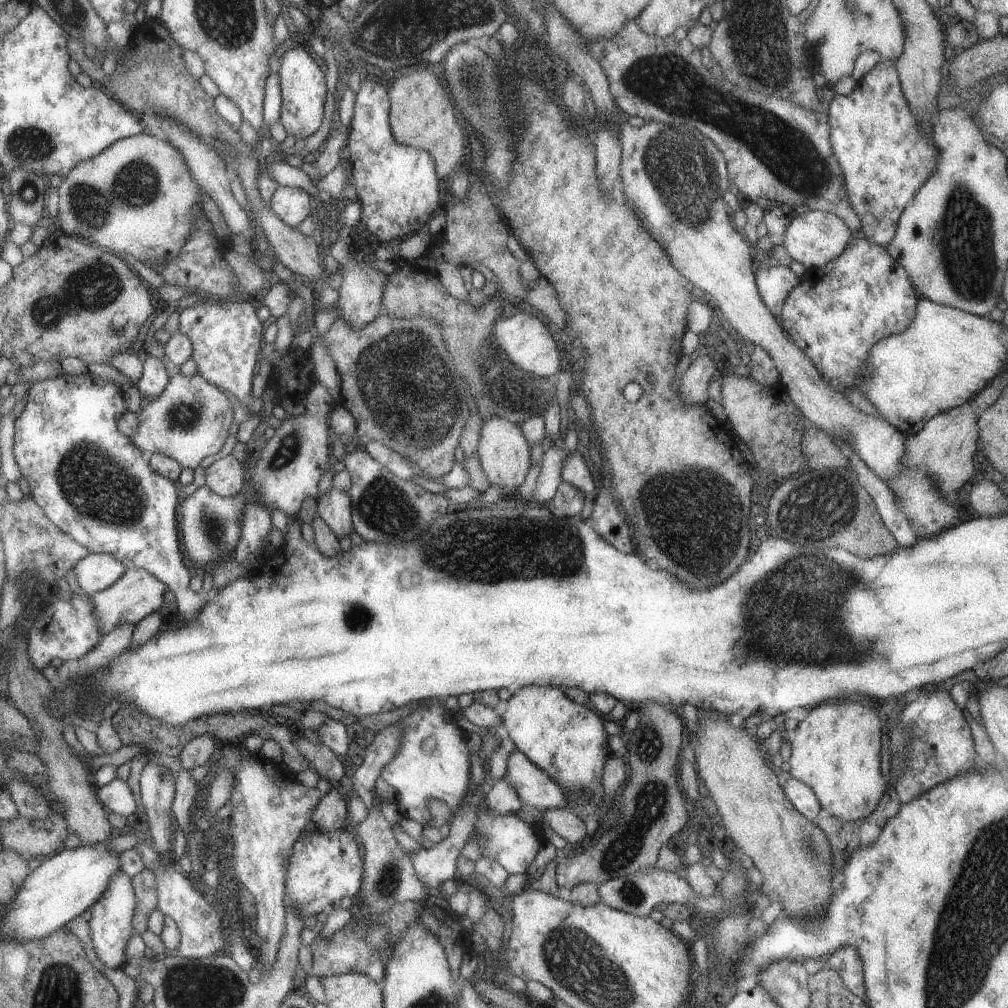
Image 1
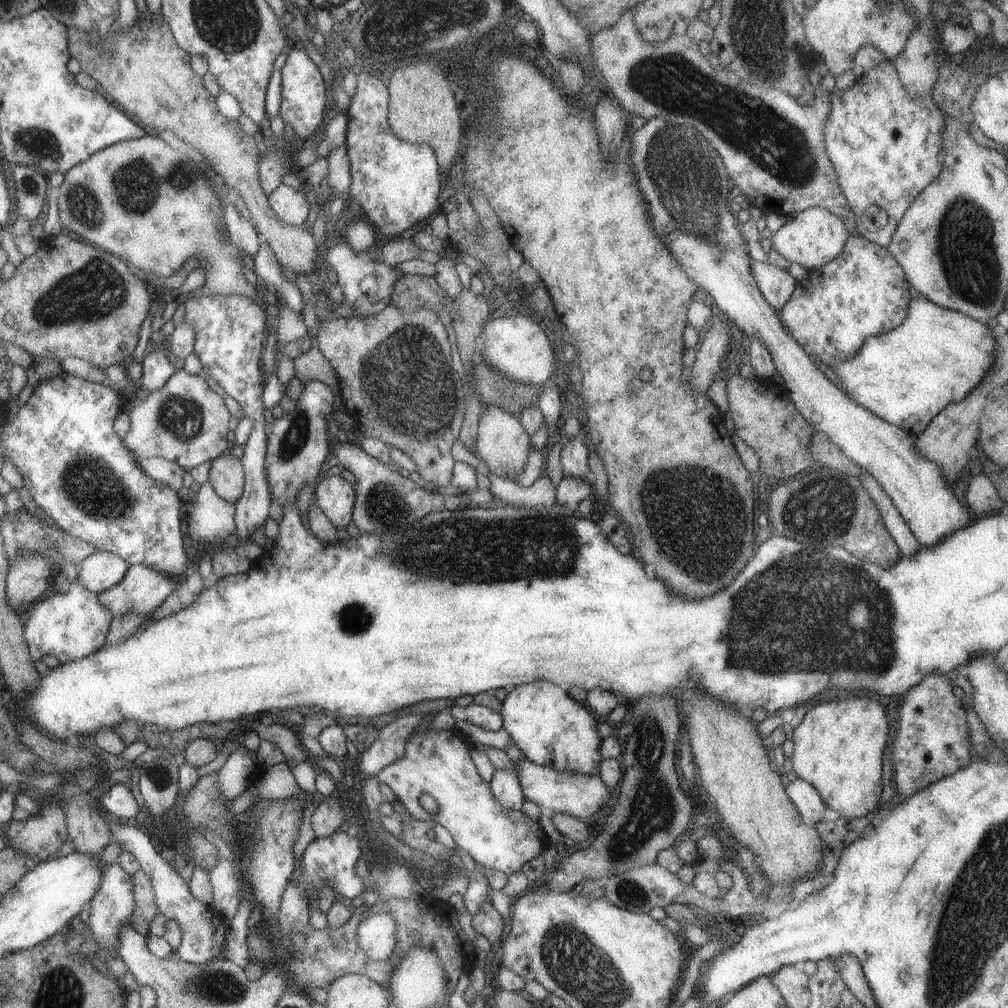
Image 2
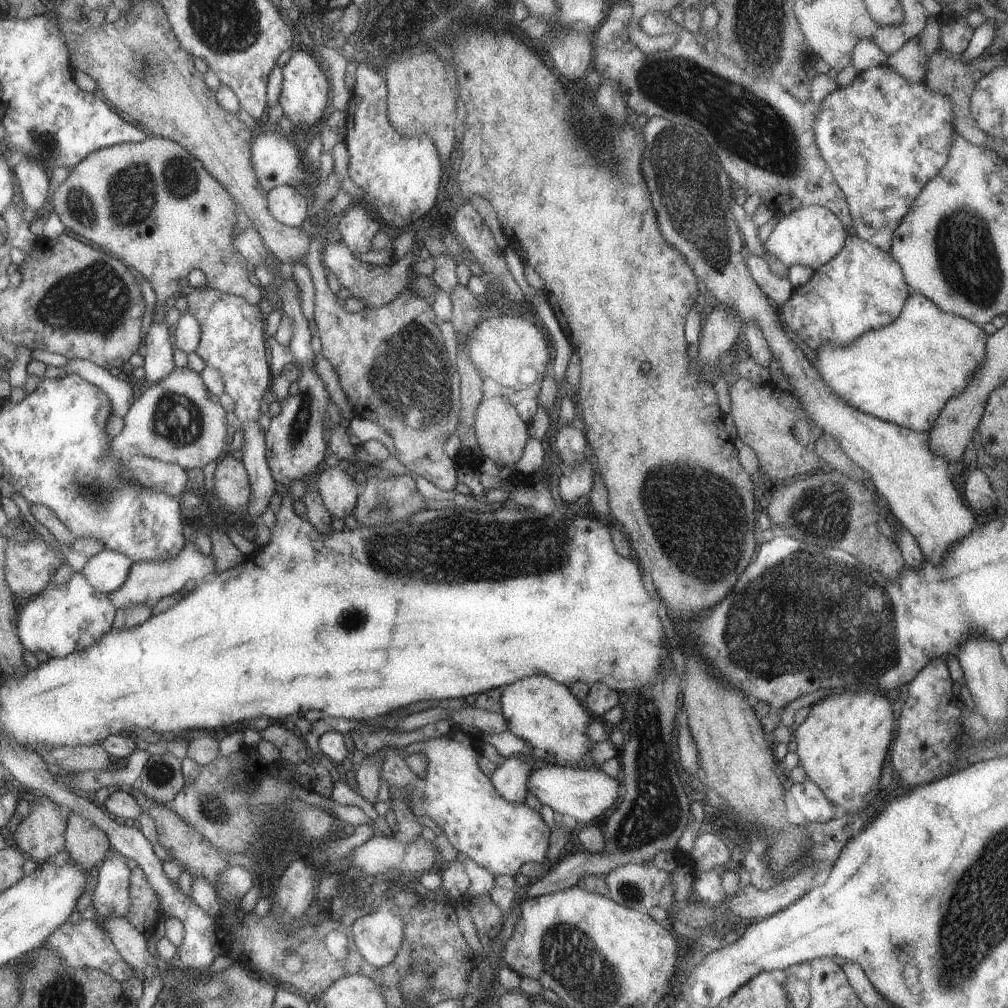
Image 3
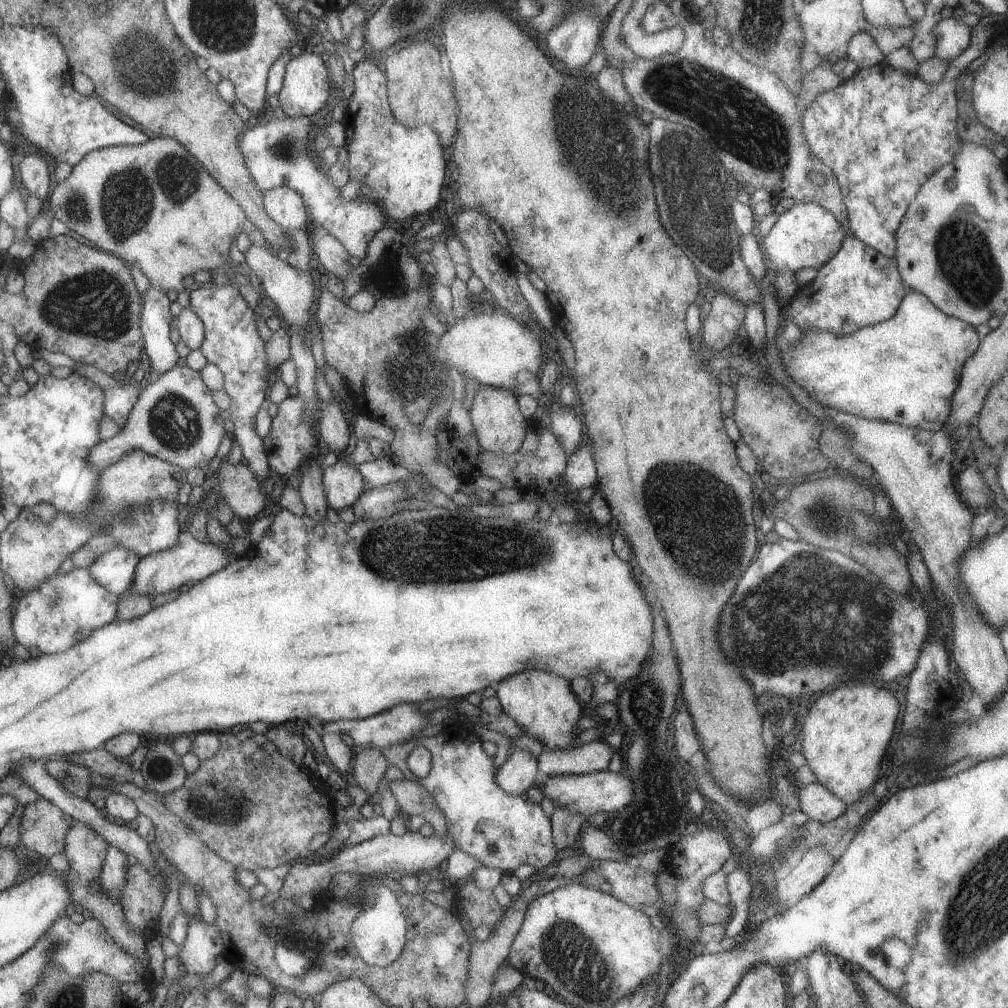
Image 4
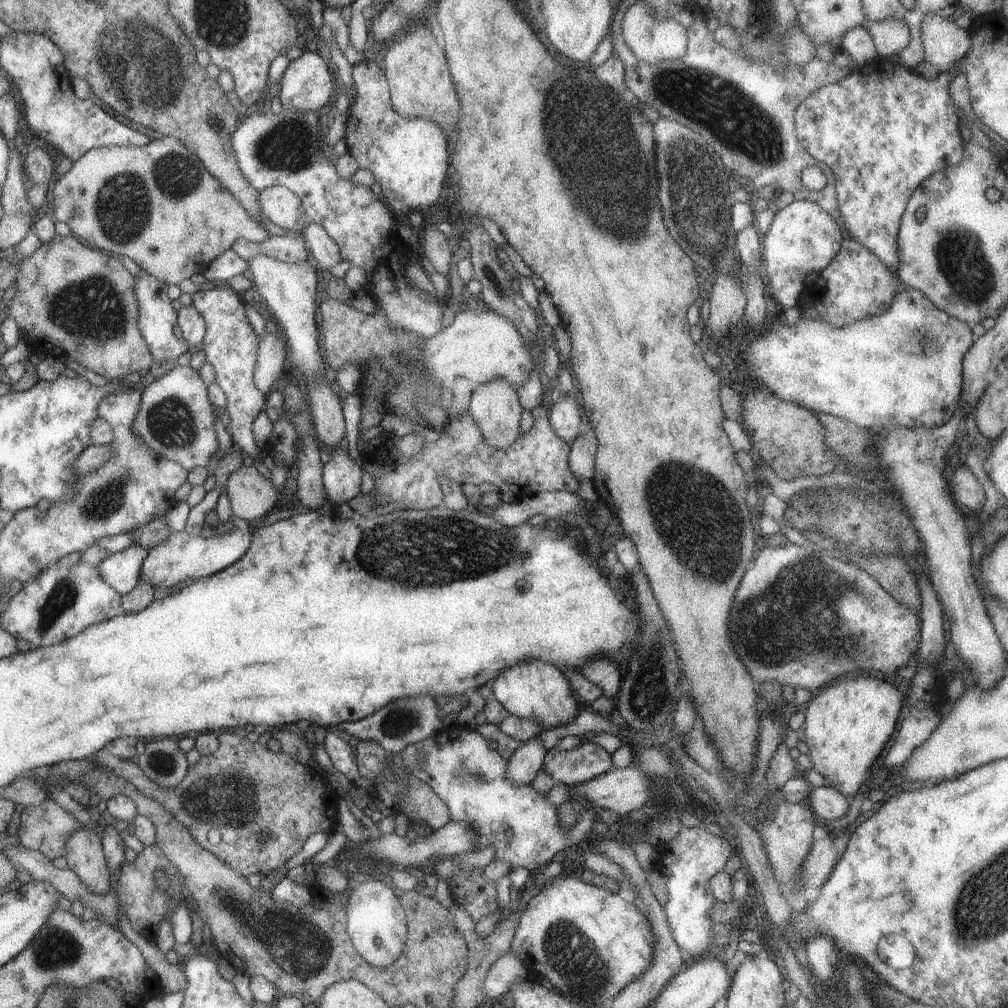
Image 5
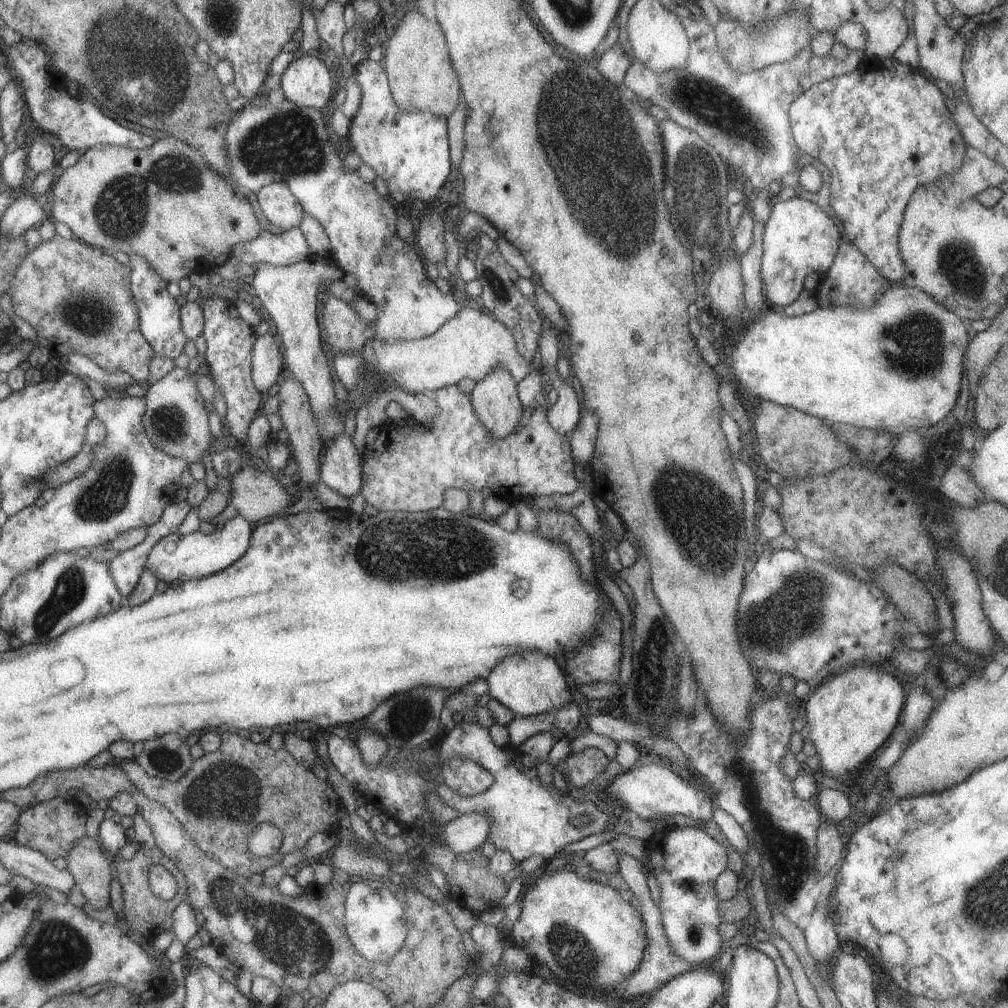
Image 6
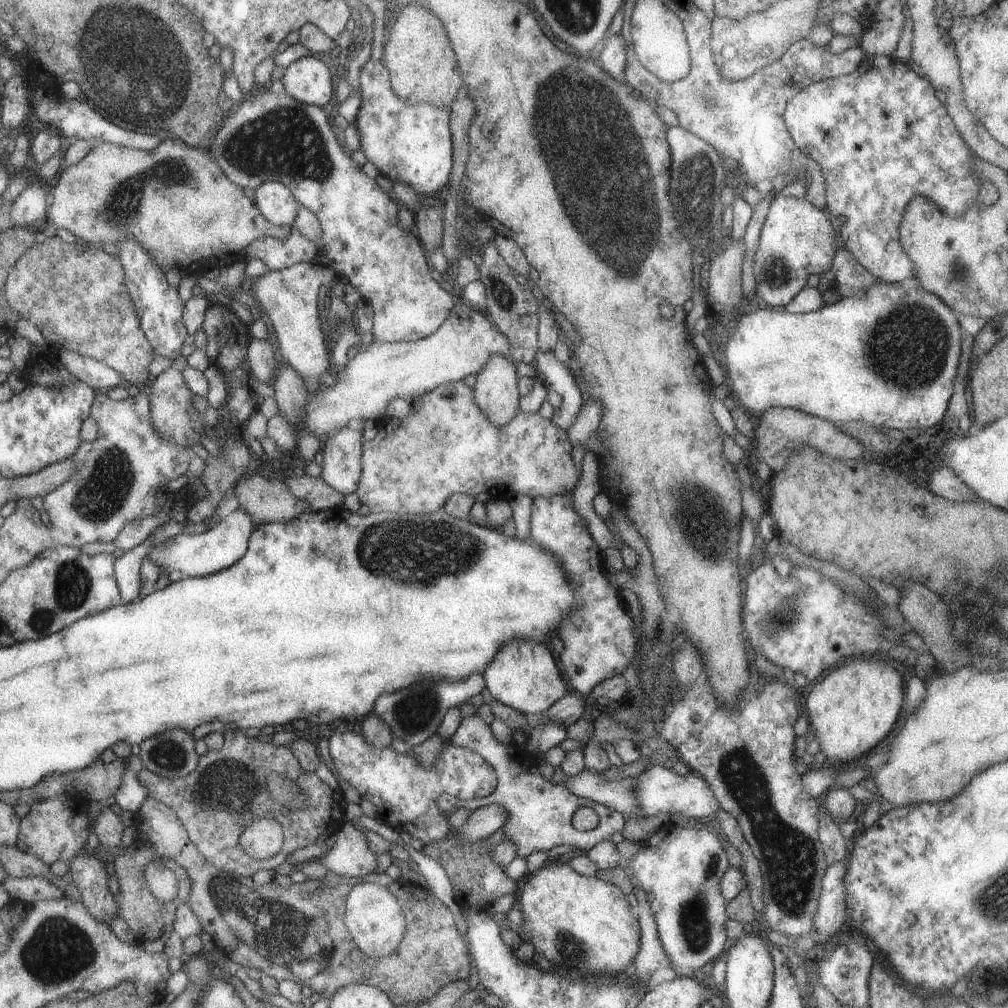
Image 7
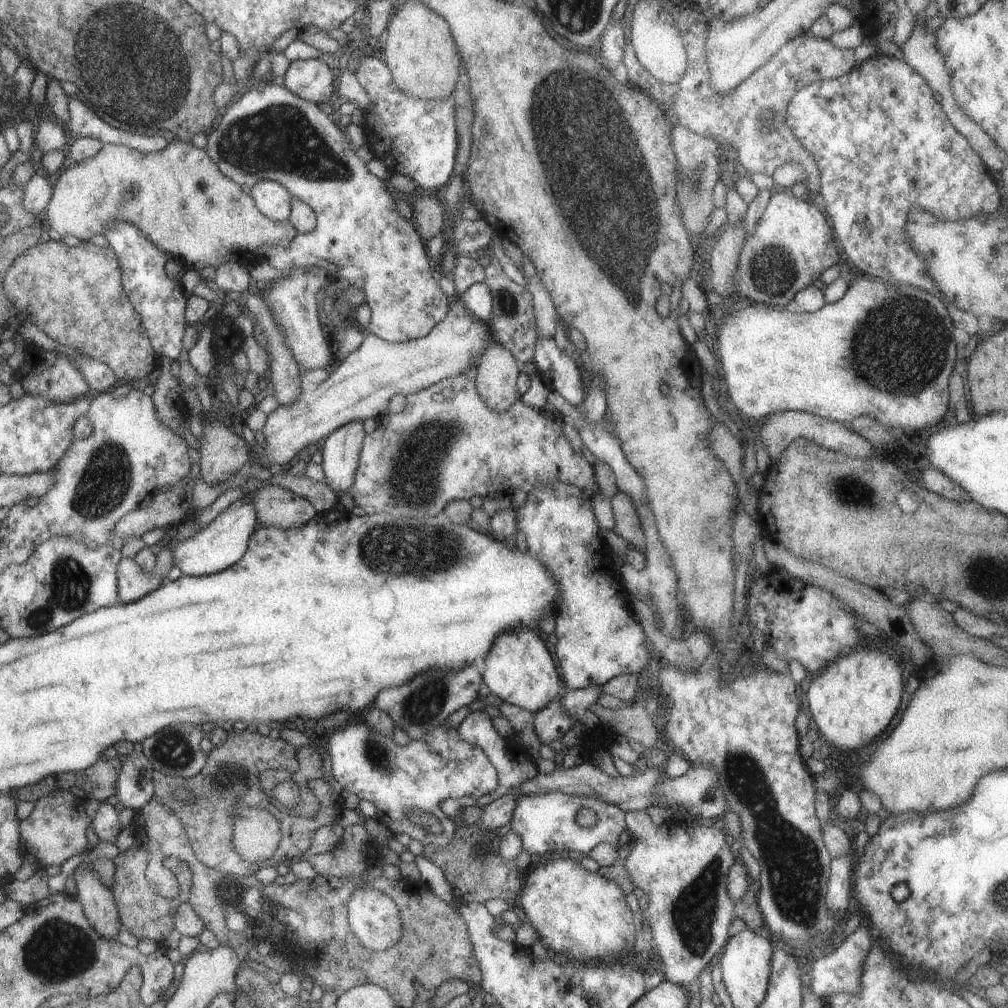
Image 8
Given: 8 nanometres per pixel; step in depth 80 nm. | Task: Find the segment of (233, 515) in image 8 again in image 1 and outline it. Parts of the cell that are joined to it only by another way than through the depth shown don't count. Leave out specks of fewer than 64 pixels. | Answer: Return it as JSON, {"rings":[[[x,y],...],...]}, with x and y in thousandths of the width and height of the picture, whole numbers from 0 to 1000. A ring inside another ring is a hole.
{"rings":[[[140,563],[126,564],[113,579],[90,591],[90,599],[94,603],[94,617],[100,625],[100,629],[108,629],[108,625],[116,619],[134,620],[146,609],[158,605],[164,587],[166,587],[166,581],[148,567],[144,567]]]}

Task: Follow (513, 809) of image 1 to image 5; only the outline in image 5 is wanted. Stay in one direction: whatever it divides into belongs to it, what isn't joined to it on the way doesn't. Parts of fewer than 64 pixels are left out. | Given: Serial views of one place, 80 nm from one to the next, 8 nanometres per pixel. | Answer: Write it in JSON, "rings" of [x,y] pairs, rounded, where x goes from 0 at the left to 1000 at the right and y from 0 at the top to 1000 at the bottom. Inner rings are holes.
{"rings":[[[530,732],[521,735],[517,740],[513,741],[502,756],[500,768],[509,779],[527,779],[529,772],[539,760],[539,749],[543,745]]]}

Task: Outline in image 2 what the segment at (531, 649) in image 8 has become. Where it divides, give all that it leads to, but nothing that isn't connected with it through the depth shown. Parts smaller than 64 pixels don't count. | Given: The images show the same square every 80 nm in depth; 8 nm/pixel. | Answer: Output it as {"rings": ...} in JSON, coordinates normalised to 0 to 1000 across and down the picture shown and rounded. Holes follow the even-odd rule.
{"rings":[[[529,675],[507,682],[497,696],[498,722],[519,750],[536,760],[547,760],[553,766],[572,766],[593,770],[597,750],[592,716],[578,698],[571,696],[555,681],[541,675]]]}

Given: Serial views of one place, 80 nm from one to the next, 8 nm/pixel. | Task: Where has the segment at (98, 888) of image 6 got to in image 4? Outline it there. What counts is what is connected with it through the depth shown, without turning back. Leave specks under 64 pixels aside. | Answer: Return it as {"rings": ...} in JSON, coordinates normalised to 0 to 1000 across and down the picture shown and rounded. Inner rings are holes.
{"rings":[[[72,814],[63,829],[63,848],[67,861],[74,864],[86,876],[93,873],[97,877],[97,869],[105,848],[107,837],[90,820],[78,814]]]}

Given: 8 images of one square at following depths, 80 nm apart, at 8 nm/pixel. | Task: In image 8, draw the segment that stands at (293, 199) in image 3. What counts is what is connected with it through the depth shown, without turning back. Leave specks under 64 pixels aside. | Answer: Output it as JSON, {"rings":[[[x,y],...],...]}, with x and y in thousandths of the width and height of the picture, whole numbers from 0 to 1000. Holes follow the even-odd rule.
{"rings":[[[259,179],[247,191],[252,204],[267,218],[282,220],[287,216],[290,193],[272,180]]]}

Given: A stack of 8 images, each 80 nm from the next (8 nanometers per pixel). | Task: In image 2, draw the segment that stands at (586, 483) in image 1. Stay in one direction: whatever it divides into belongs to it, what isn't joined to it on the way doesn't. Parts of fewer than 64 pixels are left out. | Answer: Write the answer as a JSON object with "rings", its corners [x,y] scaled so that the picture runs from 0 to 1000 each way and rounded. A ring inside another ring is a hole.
{"rings":[[[574,432],[566,437],[559,435],[556,439],[557,448],[555,450],[559,474],[570,472],[574,476],[585,475],[587,471],[582,460],[583,448]]]}

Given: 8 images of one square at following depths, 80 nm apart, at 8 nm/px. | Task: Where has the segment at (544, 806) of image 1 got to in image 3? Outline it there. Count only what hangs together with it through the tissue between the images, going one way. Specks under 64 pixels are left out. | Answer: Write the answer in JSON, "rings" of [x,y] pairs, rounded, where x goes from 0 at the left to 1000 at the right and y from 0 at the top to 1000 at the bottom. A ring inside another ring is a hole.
{"rings":[[[539,757],[535,762],[525,765],[522,784],[550,807],[564,809],[572,815],[590,816],[595,814],[597,805],[604,802],[611,792],[614,793],[616,778],[615,773],[598,768],[594,762],[569,763]]]}

